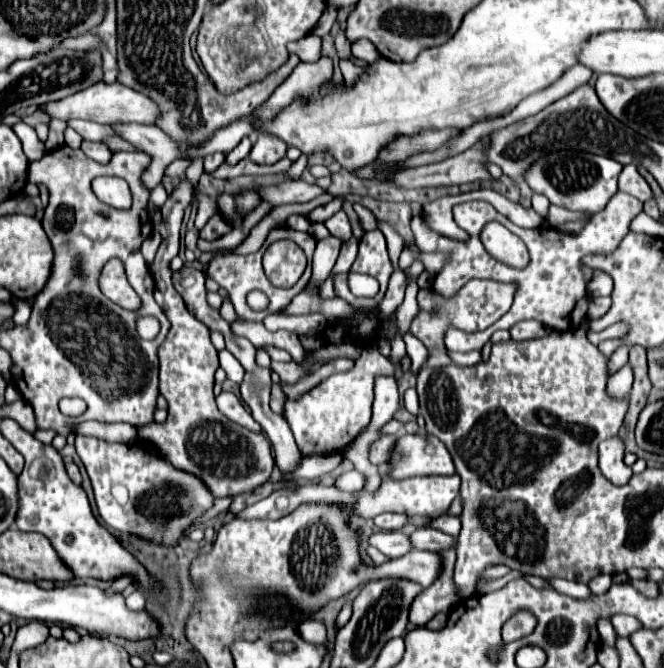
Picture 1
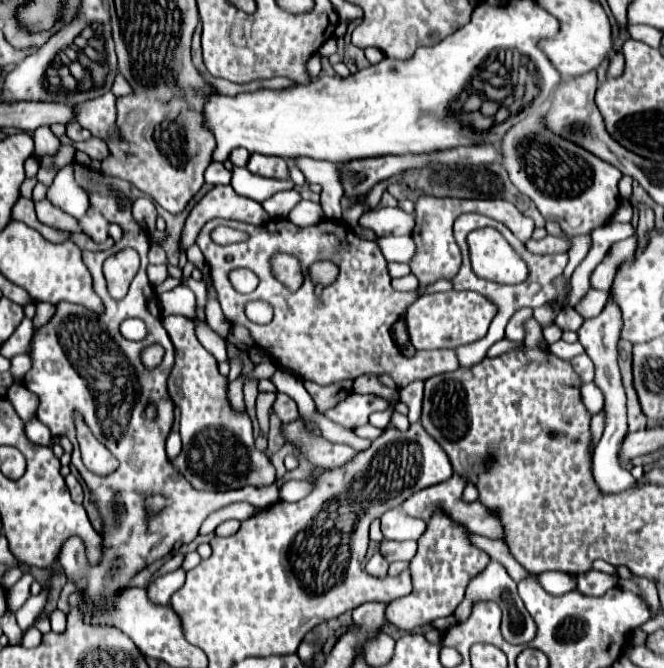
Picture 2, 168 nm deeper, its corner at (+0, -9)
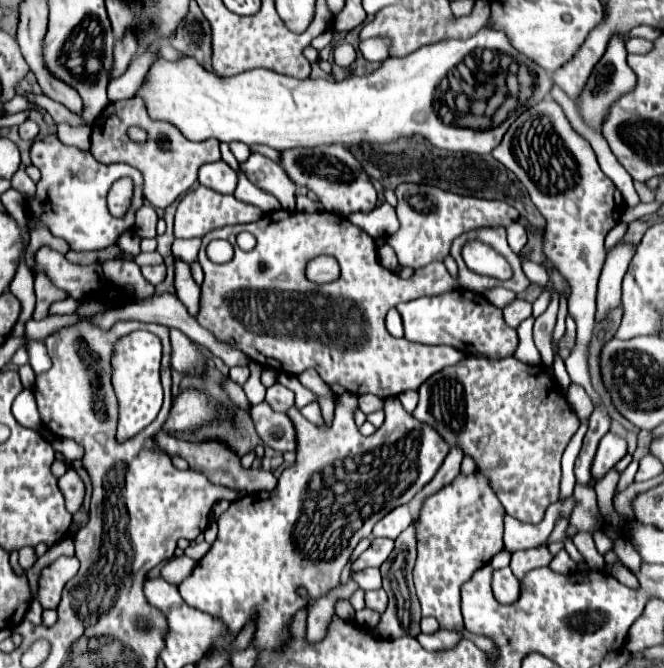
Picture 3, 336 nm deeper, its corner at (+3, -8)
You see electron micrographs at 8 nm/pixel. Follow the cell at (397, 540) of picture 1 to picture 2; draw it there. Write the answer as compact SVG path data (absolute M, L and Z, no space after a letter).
M376 552L366 564L366 572L376 578L382 578L382 574L386 574L386 570L388 570L388 562L386 562L386 558L382 558L380 552Z

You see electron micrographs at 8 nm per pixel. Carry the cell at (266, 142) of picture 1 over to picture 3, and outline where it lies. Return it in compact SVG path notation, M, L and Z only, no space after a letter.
M251 153L251 157L239 165L245 177L257 185L259 189L277 197L283 209L295 209L295 183L287 177L283 167L259 153Z

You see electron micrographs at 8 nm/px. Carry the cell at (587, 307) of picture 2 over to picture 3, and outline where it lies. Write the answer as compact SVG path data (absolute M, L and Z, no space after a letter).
M545 97L541 103L523 111L507 129L493 157L511 169L527 187L535 207L547 219L543 233L543 253L571 287L569 315L577 323L577 345L565 361L571 381L587 389L589 397L597 395L591 389L587 371L587 345L595 325L595 295L601 267L605 263L605 235L617 225L625 211L625 201L613 181L599 169L595 151L565 117L559 103Z

